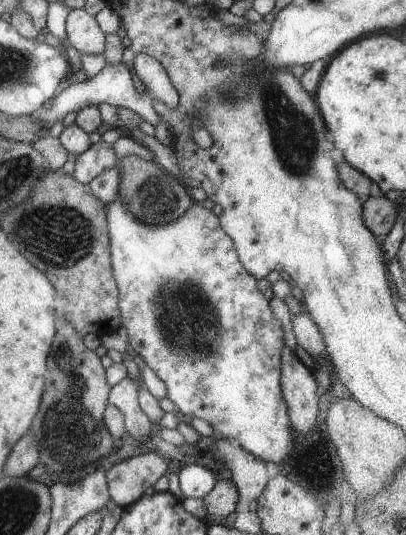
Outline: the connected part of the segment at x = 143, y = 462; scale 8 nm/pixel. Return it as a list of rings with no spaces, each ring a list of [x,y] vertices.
[[[150,452],[141,456],[134,456],[120,464],[116,464],[105,472],[108,480],[109,494],[111,500],[114,500],[118,506],[128,508],[134,502],[139,501],[145,495],[146,490],[154,487],[155,483],[162,477],[167,475],[168,462],[156,452]]]

